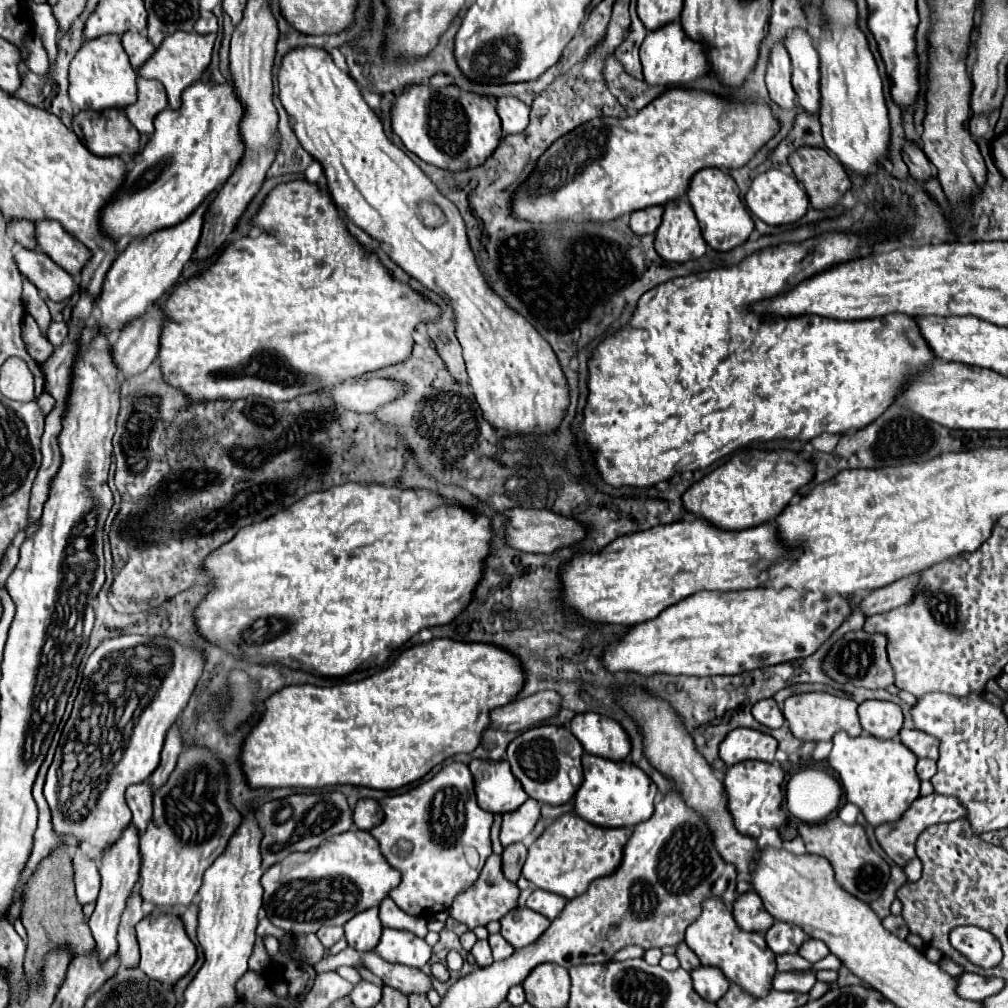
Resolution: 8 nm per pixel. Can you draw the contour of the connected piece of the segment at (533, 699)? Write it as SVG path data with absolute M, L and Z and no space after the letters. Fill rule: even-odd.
M539 691L525 699L515 699L499 709L493 709L491 725L503 731L525 731L559 711L559 695L555 691Z

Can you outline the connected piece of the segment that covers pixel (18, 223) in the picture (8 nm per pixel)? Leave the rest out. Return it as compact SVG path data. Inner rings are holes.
M13 219L7 225L9 235L23 247L27 249L37 249L37 241L35 241L35 225L27 219Z

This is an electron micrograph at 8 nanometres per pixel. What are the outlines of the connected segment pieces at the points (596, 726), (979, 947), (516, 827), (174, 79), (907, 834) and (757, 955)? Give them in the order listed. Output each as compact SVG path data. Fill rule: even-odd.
M579 713L571 719L571 733L581 741L589 755L625 761L631 753L627 731L613 719L597 713Z
M971 927L971 963L983 969L991 969L999 965L999 961L1001 945L997 939L981 927Z
M527 799L527 803L521 805L517 811L505 813L501 825L503 847L523 841L533 831L539 817L541 817L541 805L535 799Z
M175 31L173 35L169 35L161 47L155 51L153 59L149 59L149 63L145 63L145 67L141 67L139 75L145 79L157 79L163 83L167 97L169 97L169 107L171 109L179 109L181 103L181 93L191 87L193 83L197 83L209 61L211 61L211 51L213 51L213 43L215 43L215 35L197 35L197 33L185 33L185 31Z
M933 793L929 797L919 797L899 821L893 823L883 823L879 827L875 827L875 837L879 841L879 845L883 847L883 851L901 867L905 867L911 859L915 859L915 843L917 837L931 825L937 823L951 823L955 819L965 819L967 817L967 809L963 807L963 803L957 797L949 797L949 795L939 795Z
M709 897L703 901L701 915L691 923L685 933L685 943L695 951L703 965L719 967L729 981L741 985L749 995L759 997L771 991L771 979L775 973L773 951L765 947L765 939L759 933L739 929L731 909L719 897Z

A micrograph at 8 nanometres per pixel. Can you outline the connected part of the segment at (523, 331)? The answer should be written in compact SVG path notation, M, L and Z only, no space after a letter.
M321 47L291 49L279 67L279 99L287 115L293 119L291 127L301 147L323 165L329 193L335 203L349 215L349 219L369 233L375 241L389 245L389 257L407 275L417 279L423 287L443 297L455 315L455 335L463 347L463 359L469 373L469 385L479 407L485 411L489 423L509 433L549 433L553 431L569 405L569 391L565 375L551 345L535 331L535 327L515 309L511 309L485 281L483 271L475 261L469 245L465 223L457 207L437 189L433 181L383 133L383 125L373 109L365 103L355 79L341 71L333 57Z

